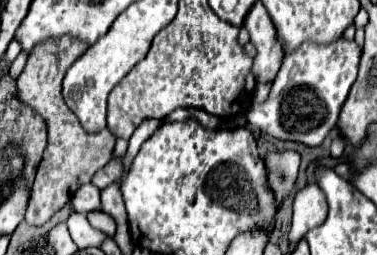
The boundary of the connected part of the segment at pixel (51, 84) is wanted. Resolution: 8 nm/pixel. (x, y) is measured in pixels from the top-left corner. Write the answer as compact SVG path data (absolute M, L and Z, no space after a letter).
M49 38L49 42L41 42L41 46L37 46L33 54L29 54L25 68L17 78L19 100L33 106L43 116L49 132L47 150L39 162L33 182L33 196L25 214L25 222L33 226L45 224L57 210L61 210L73 198L73 186L77 192L79 186L87 184L91 176L109 162L117 140L109 130L101 130L95 134L85 132L79 124L79 118L67 108L61 96L61 82L65 72L87 48L89 44L81 42L79 38Z

